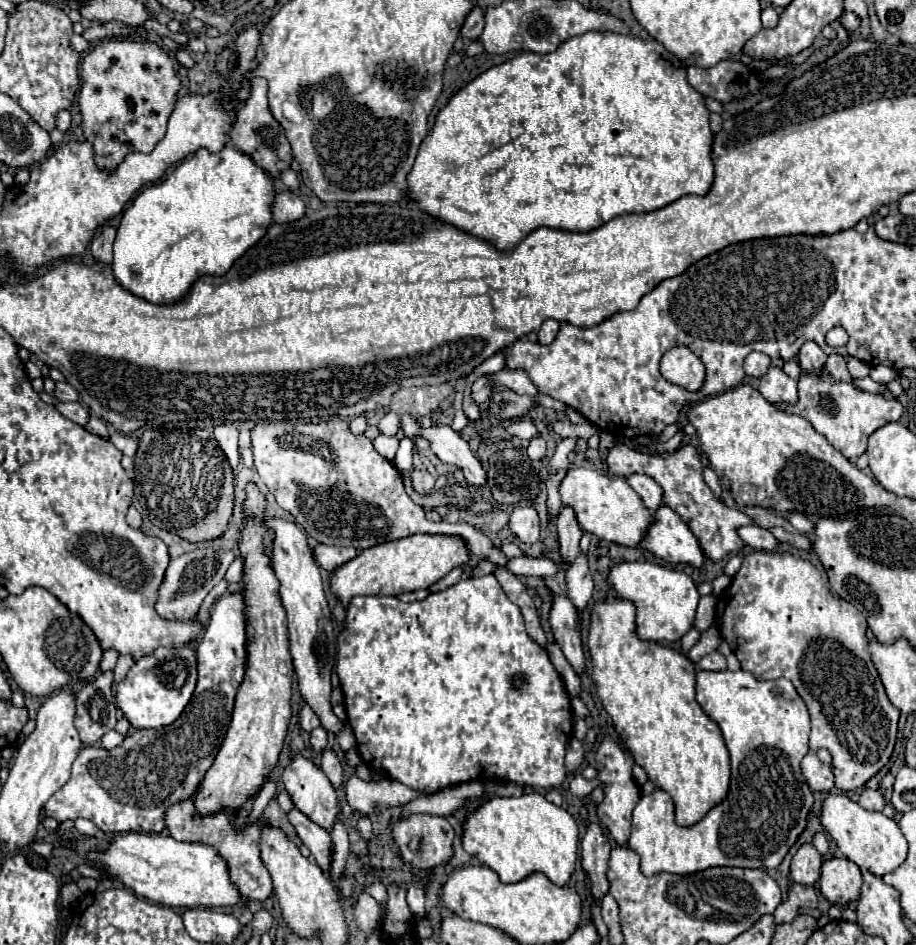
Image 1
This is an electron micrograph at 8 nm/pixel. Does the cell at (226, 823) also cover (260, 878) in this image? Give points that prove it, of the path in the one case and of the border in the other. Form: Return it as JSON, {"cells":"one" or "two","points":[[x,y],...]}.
{"cells":"one","points":[[262,879]]}

